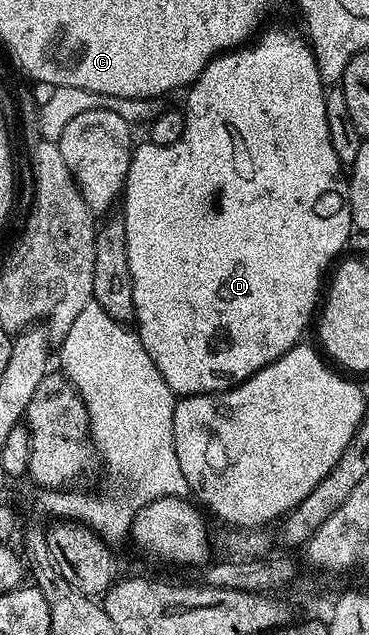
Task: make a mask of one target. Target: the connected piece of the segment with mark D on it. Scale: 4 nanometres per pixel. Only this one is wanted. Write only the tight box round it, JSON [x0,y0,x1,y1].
[123,26,353,395]

